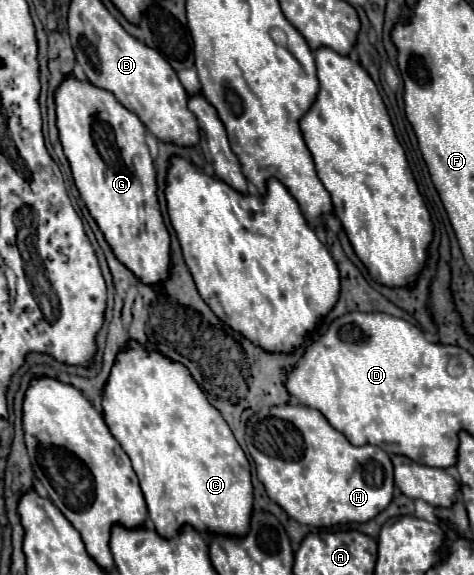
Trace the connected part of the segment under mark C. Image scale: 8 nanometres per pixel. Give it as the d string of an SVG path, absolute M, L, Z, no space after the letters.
M129 341L127 349L117 355L103 391L103 411L113 437L133 463L147 501L149 519L161 537L175 539L183 525L191 525L203 535L233 533L233 537L241 537L241 533L249 529L249 513L253 513L249 461L221 413L209 405L207 397L181 363L173 363L159 353L147 353L139 343Z

